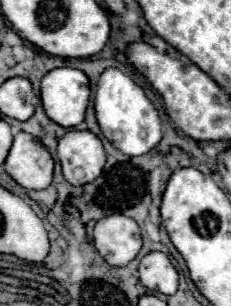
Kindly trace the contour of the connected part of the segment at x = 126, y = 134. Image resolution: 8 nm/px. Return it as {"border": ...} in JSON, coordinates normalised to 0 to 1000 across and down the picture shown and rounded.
{"border":[[[459,222],[433,242],[407,359],[450,451],[468,451],[494,484],[554,510],[615,510],[701,458],[701,405],[667,340],[641,327],[623,294],[511,222]]]}

